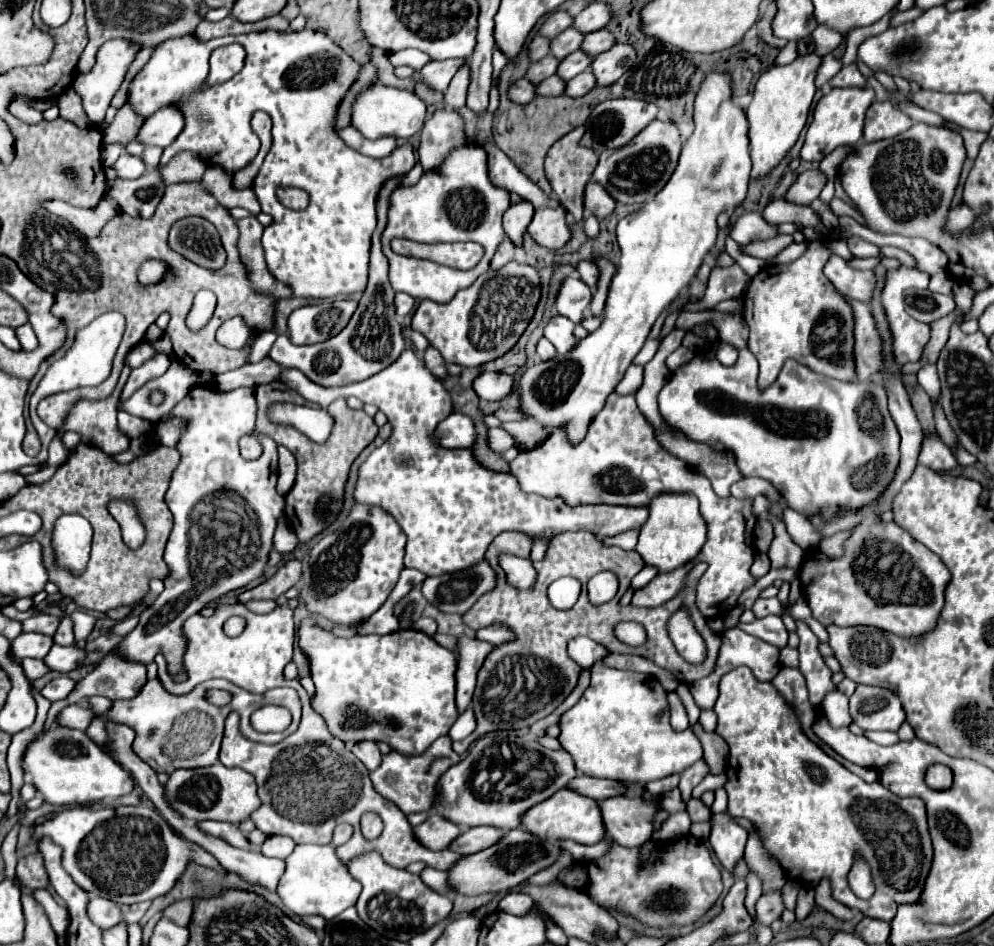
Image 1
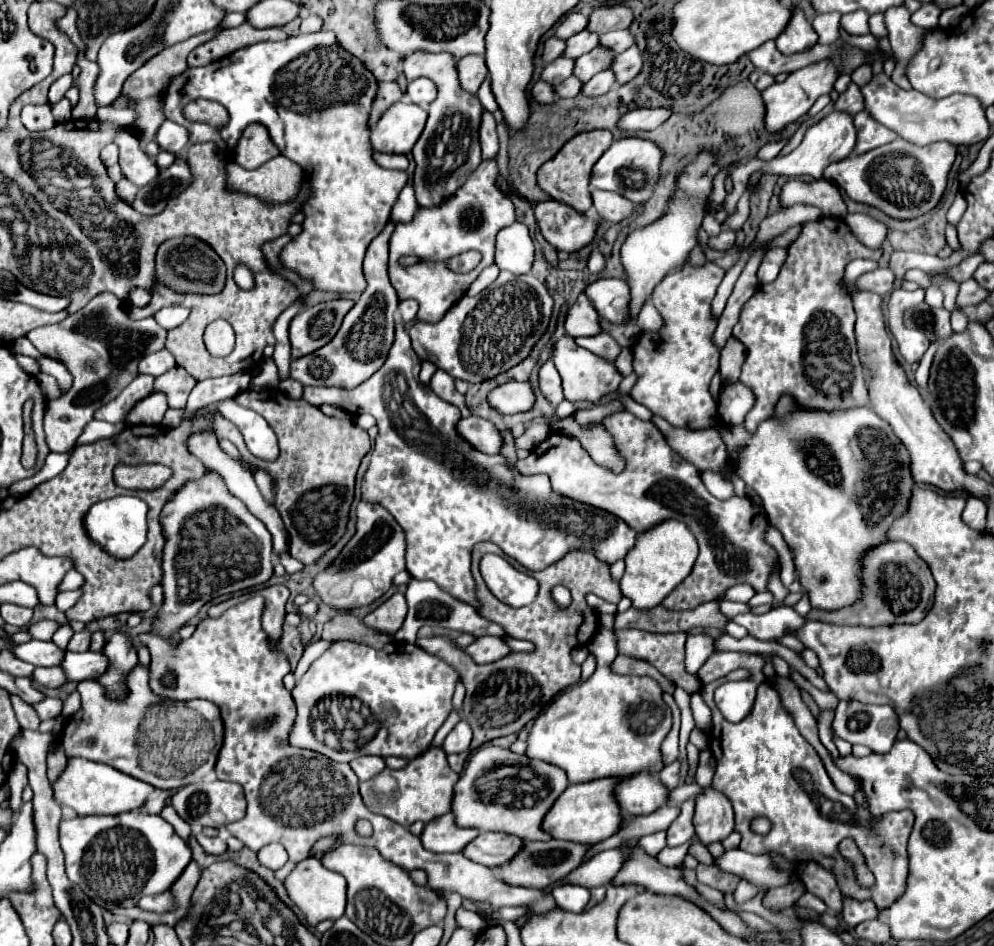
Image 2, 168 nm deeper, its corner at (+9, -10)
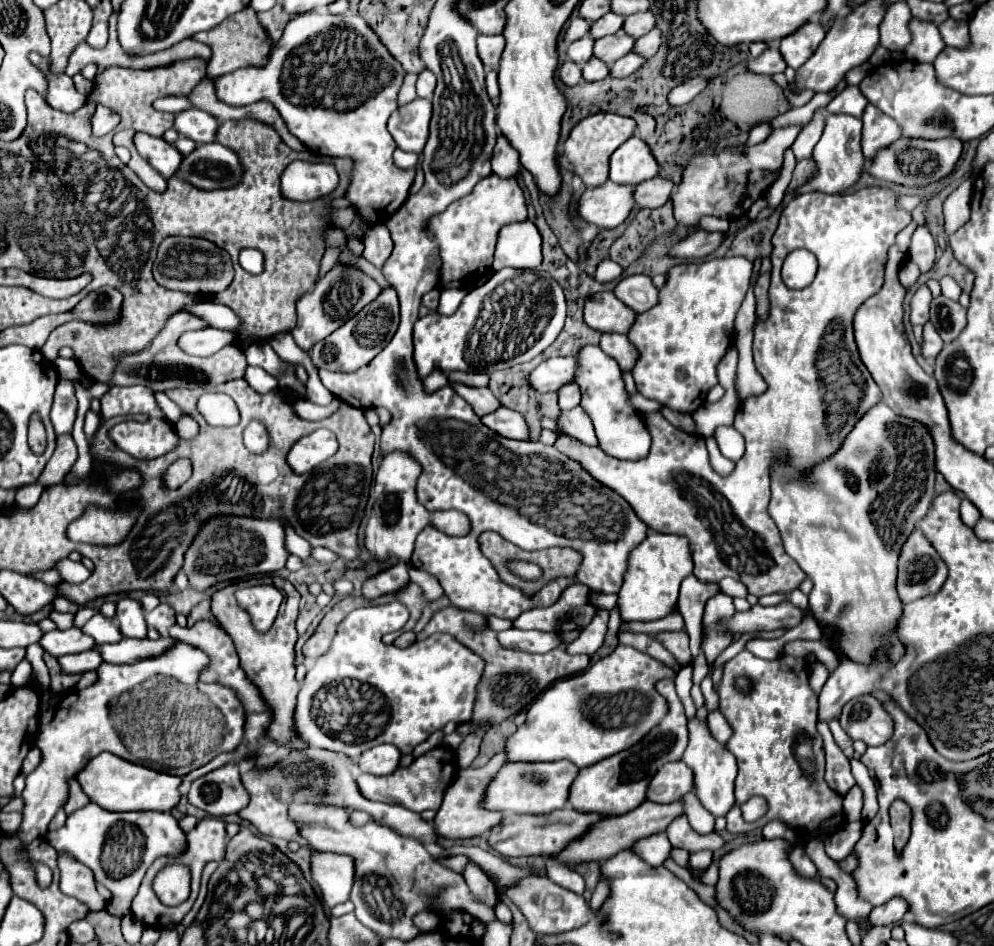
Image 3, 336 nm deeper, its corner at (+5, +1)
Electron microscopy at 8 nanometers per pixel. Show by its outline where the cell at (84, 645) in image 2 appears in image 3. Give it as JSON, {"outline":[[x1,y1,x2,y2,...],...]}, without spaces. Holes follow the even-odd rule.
{"outline":[[96,613,82,627,82,633,92,637,96,643,114,643,114,641,122,639,122,635,118,633,118,625,114,625,114,621,106,621,100,613]]}

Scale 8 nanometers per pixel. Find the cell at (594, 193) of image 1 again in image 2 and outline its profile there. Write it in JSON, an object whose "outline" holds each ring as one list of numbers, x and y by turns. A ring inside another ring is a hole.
{"outline":[[592,190,592,200,598,216,602,216,602,220,608,220,608,222,622,222,624,218,630,218,636,210,636,204,632,204,618,192]]}

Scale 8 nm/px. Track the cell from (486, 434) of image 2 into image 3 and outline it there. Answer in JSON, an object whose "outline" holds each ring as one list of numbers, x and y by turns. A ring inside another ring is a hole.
{"outline":[[500,407,500,409,484,415,482,423,488,429,492,429,494,433,508,437,508,439,526,439,528,437,528,427,524,423,524,417,506,407]]}

